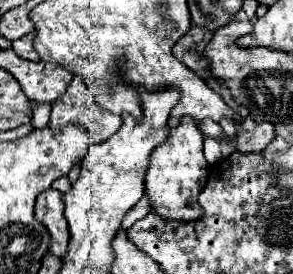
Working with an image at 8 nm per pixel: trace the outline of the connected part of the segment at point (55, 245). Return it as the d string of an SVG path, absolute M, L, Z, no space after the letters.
M54 188L44 190L36 198L36 218L48 228L50 232L50 252L56 256L65 256L66 246L70 240L68 222L64 218L64 202L62 194Z

